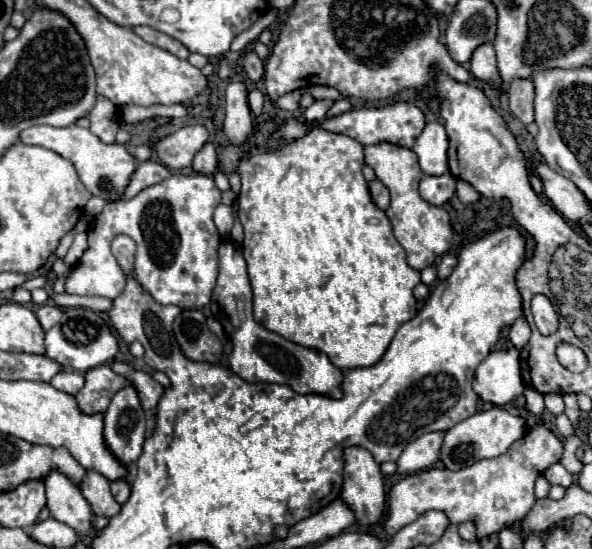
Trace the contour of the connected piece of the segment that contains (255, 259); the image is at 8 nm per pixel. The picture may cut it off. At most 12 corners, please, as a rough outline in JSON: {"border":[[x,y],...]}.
{"border":[[357,140],[237,166],[253,316],[341,370],[417,314]]}

